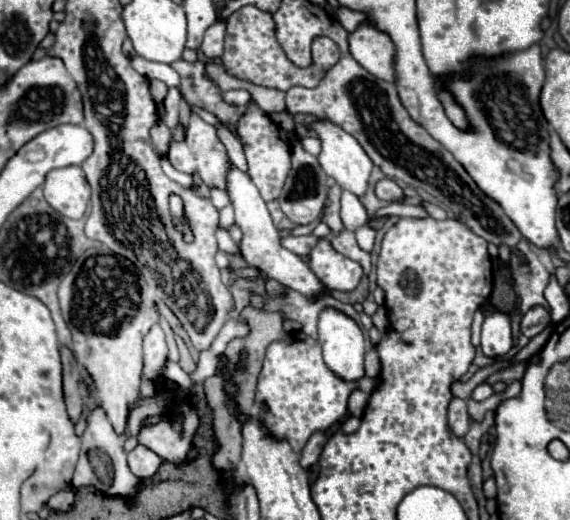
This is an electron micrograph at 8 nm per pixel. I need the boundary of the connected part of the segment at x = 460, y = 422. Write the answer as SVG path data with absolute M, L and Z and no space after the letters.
M454 397L448 407L448 425L456 437L464 437L470 429L470 415L466 409L466 401Z

